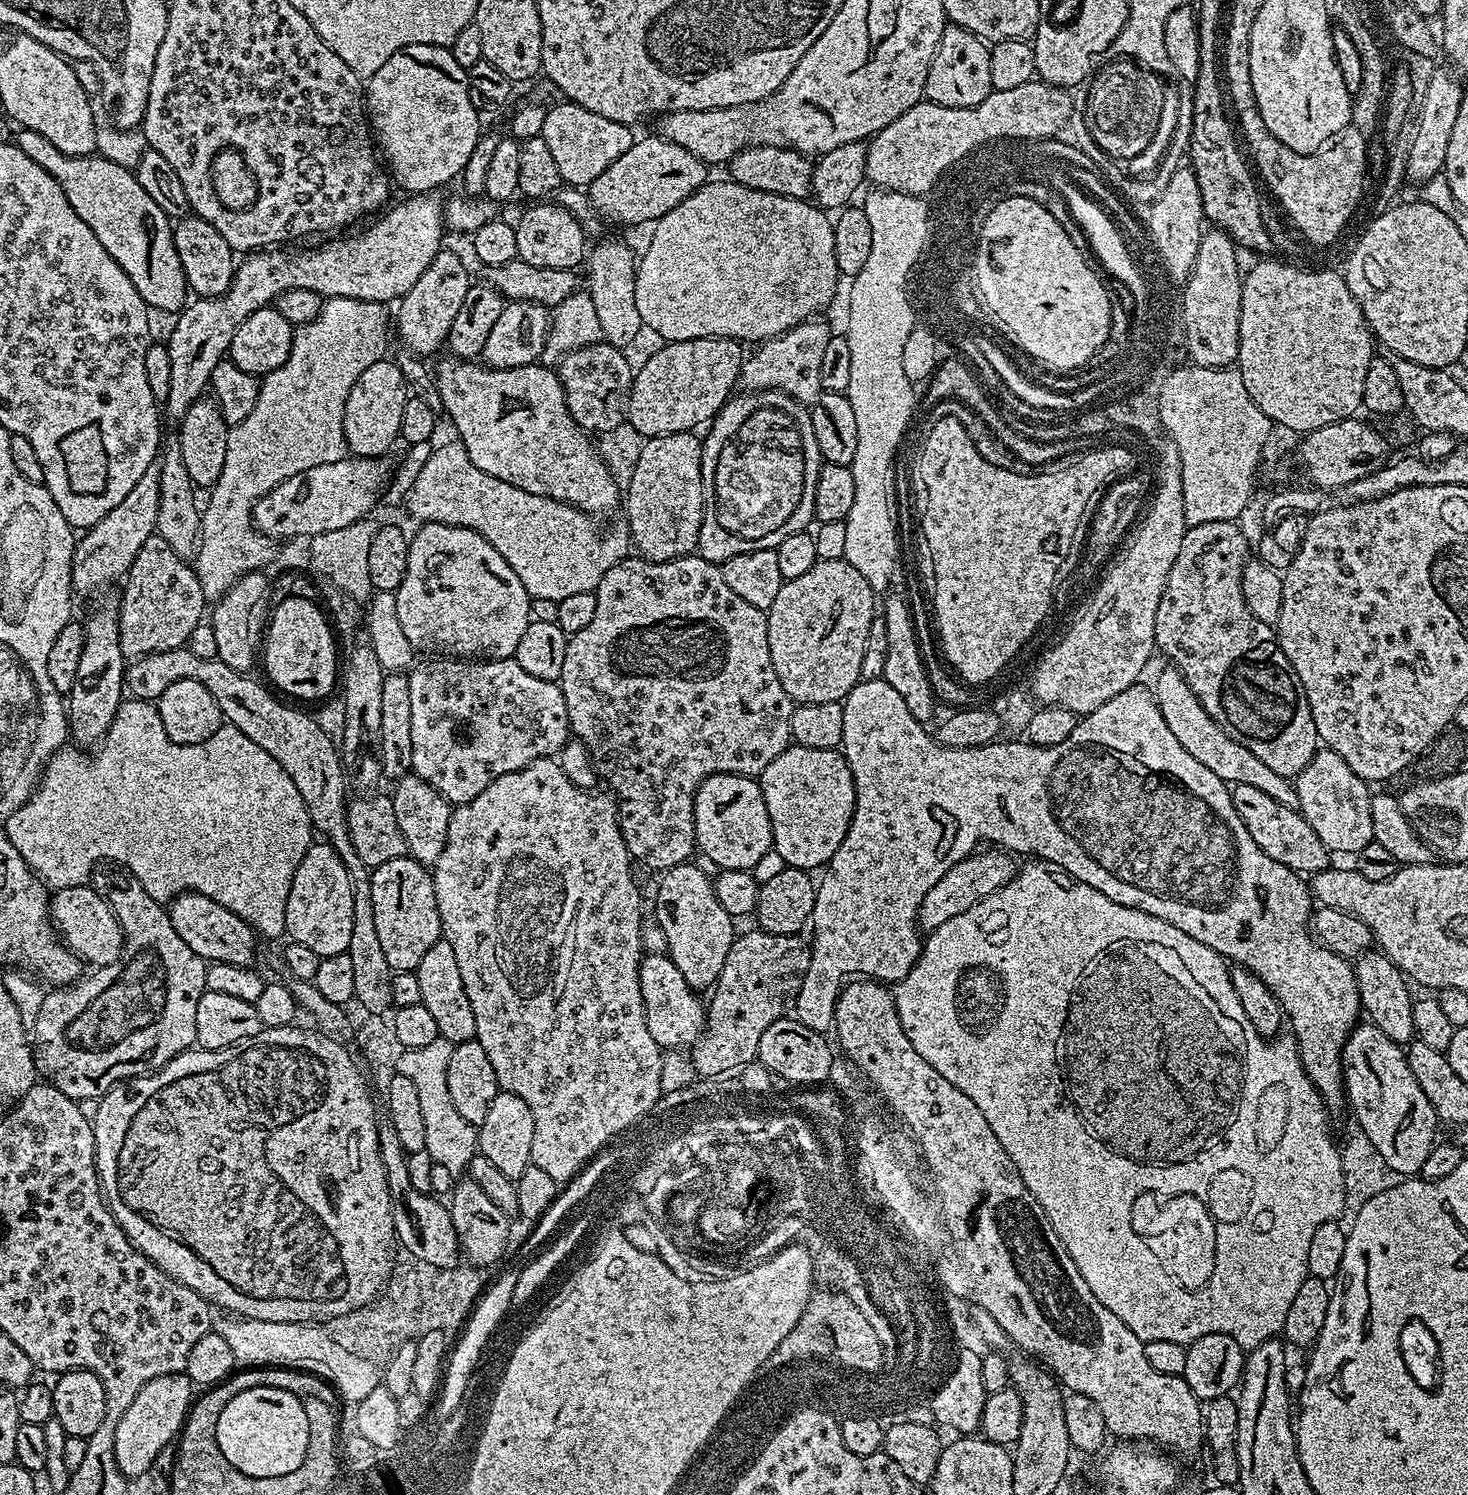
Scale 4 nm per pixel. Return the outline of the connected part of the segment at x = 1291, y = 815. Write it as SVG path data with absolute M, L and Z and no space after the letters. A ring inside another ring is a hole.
M1245 784L1232 788L1232 801L1234 810L1238 810L1238 818L1242 818L1246 830L1250 830L1250 838L1254 838L1254 842L1258 842L1258 846L1262 846L1262 850L1270 854L1270 858L1274 858L1274 862L1282 862L1282 866L1301 874L1325 872L1330 866L1328 847L1324 845L1322 838L1318 838L1318 834L1314 834L1303 811L1282 806L1282 802L1274 802L1270 794L1258 790L1258 786Z

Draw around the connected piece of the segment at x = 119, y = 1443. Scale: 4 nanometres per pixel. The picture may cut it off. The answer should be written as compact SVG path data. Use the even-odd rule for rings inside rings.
M184 1374L159 1376L150 1381L130 1402L130 1410L122 1414L118 1426L114 1430L114 1454L116 1468L121 1477L140 1476L152 1471L158 1454L165 1444L179 1437L180 1429L184 1427L184 1417L188 1415L189 1407L194 1399L194 1384Z

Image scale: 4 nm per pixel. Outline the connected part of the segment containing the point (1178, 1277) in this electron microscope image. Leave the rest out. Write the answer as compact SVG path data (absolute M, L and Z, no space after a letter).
M1138 1194L1130 1210L1130 1226L1134 1226L1134 1234L1146 1242L1154 1258L1162 1262L1162 1270L1166 1270L1178 1286L1191 1292L1199 1292L1208 1286L1216 1265L1217 1223L1201 1200L1190 1194Z

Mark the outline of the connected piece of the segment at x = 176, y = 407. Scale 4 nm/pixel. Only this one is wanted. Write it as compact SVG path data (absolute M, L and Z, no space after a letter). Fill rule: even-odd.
M235 277L228 291L221 296L193 299L175 317L176 325L166 338L170 356L170 390L169 396L162 402L163 415L167 419L169 416L173 422L183 420L190 406L194 406L194 402L205 395L212 382L214 366L218 366L218 362L222 362L229 355L234 334L251 315L244 314L244 310L248 308L248 298L244 300L244 294L238 294L238 284L240 280Z

